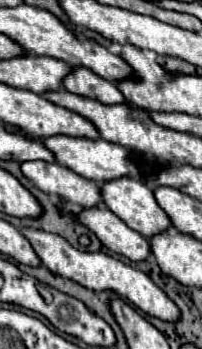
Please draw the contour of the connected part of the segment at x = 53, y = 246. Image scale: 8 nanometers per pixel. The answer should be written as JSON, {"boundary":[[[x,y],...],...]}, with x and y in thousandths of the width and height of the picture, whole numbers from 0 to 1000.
{"boundary":[[[124,650],[124,656],[94,656],[104,673],[124,685],[144,685],[163,719],[183,725],[183,736],[203,742],[203,754],[272,788],[302,788],[322,799],[351,799],[431,828],[470,828],[470,834],[520,834],[520,828],[550,828],[569,834],[579,845],[619,851],[649,874],[688,880],[698,891],[718,891],[728,903],[757,903],[757,908],[787,908],[807,920],[876,920],[886,914],[886,885],[866,880],[866,868],[688,771],[550,736],[550,731],[520,731],[520,725],[441,725],[441,719],[391,719],[371,713],[361,702],[342,702],[312,679],[272,673],[272,668],[233,668],[233,662],[203,662],[203,656],[153,656],[153,650]]]}

